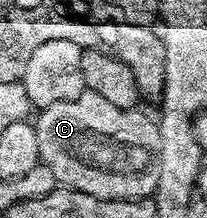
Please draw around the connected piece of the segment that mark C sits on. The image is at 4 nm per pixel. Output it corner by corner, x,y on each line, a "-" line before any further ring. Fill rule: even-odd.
85,91
78,98
74,98
70,102
54,102
54,106
39,109
40,117
34,120
36,133
38,134
38,154
40,155
40,163
45,164
50,170
50,174
54,174
57,185
73,188
75,192
82,194
90,194
94,198
102,198
103,200
142,200
151,197
158,186
158,154
160,153
160,130
155,119
152,120
148,116
143,116
140,110
136,108
119,108
111,102
106,102
106,98
98,98
98,94

